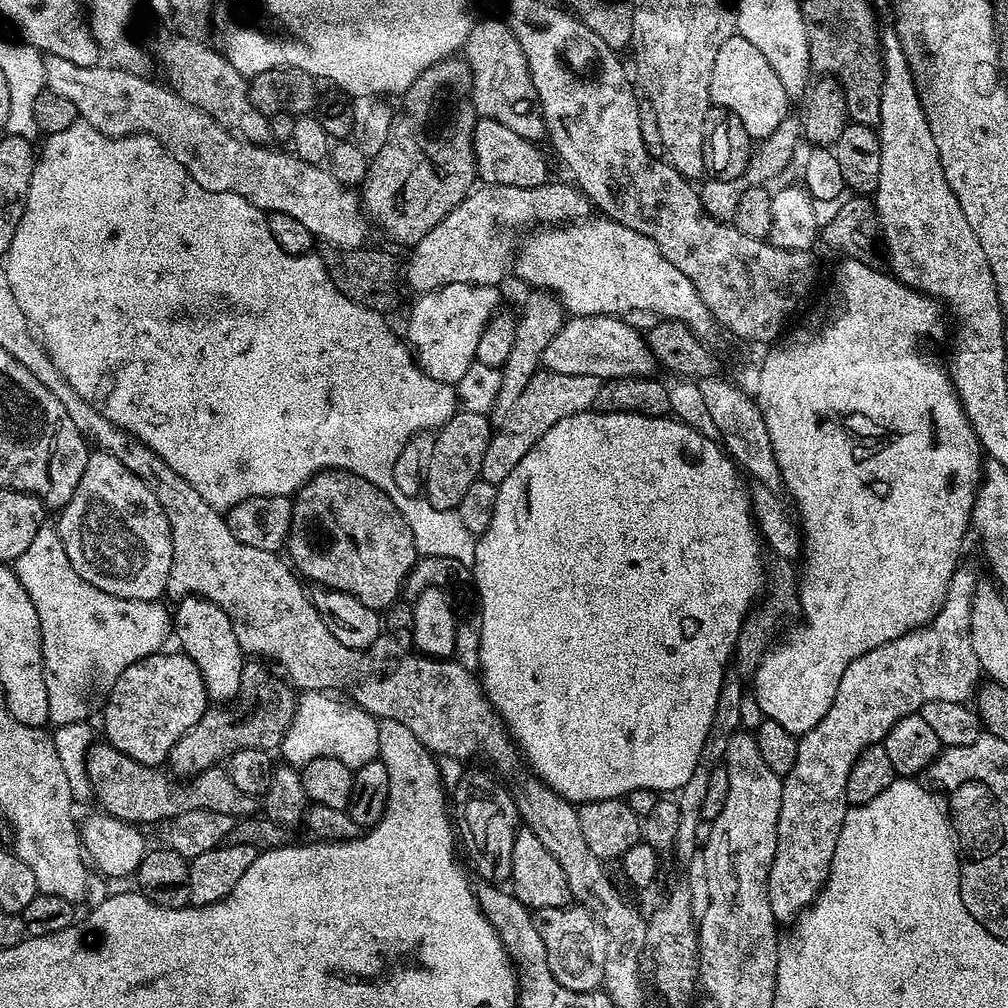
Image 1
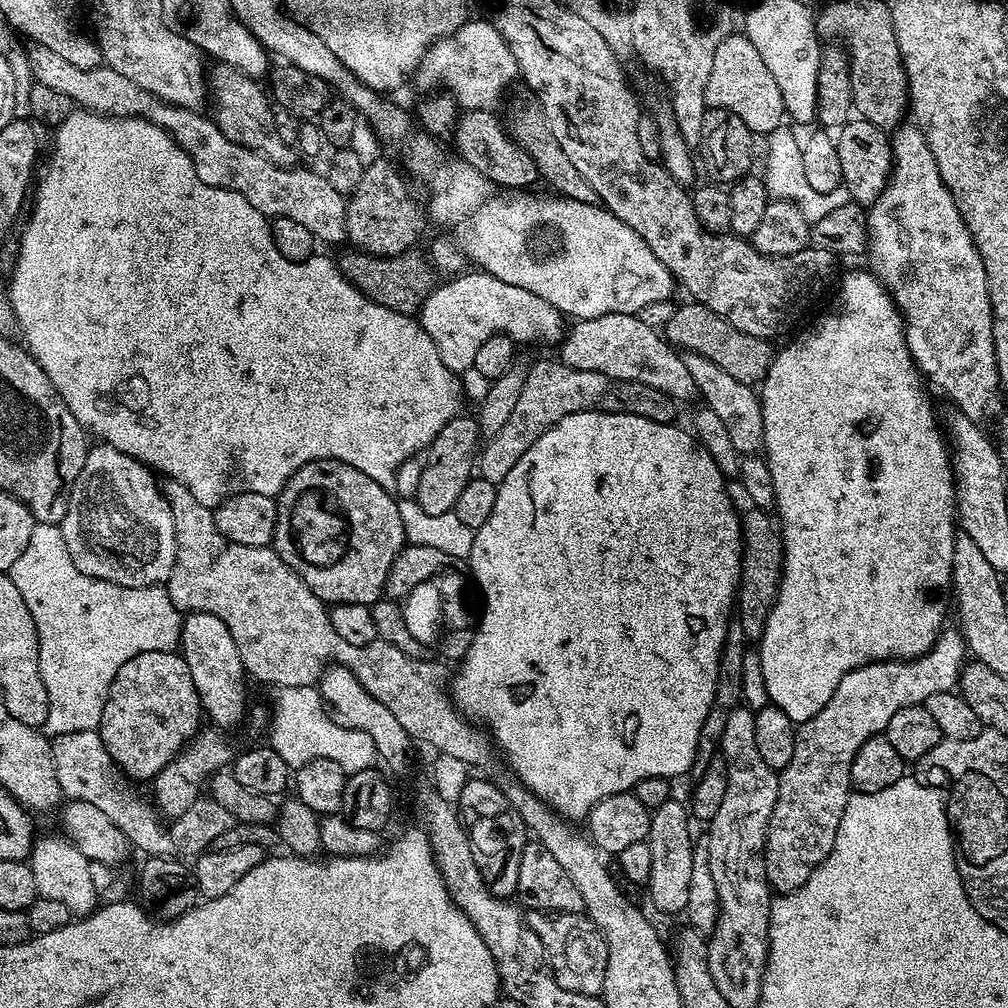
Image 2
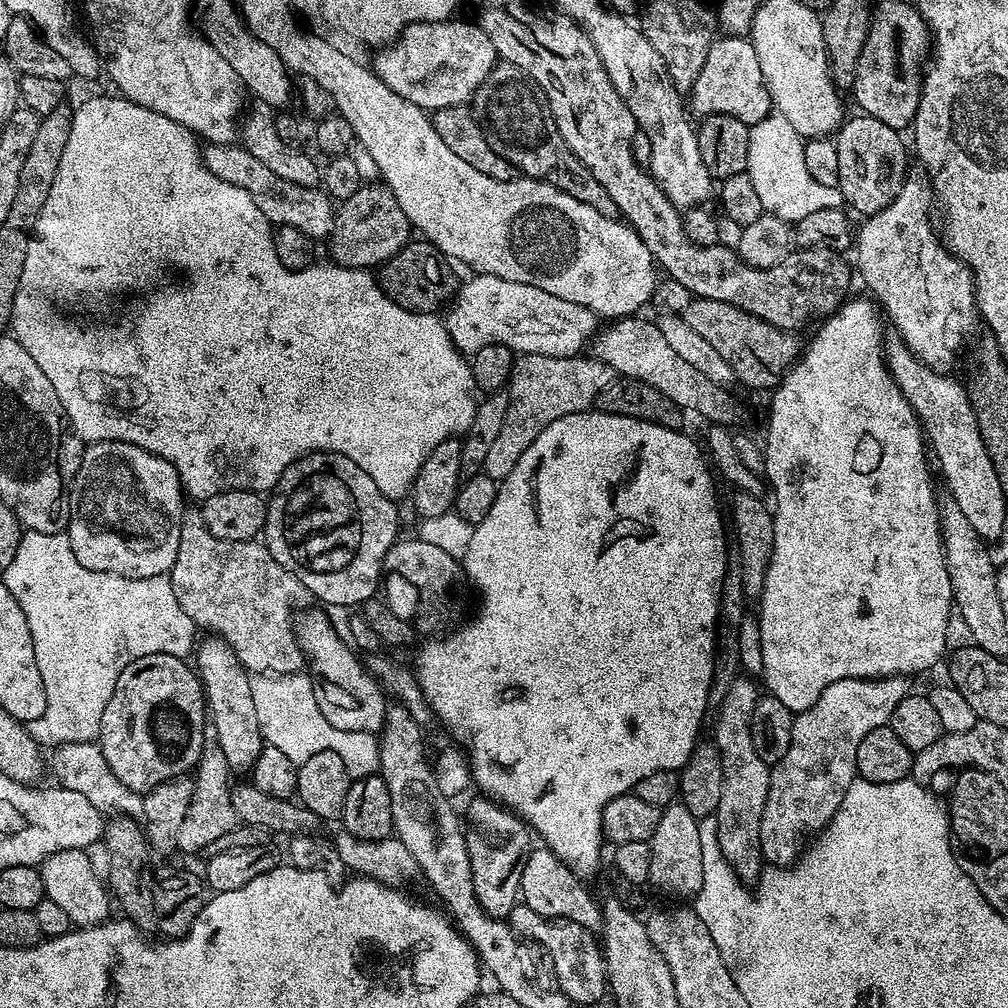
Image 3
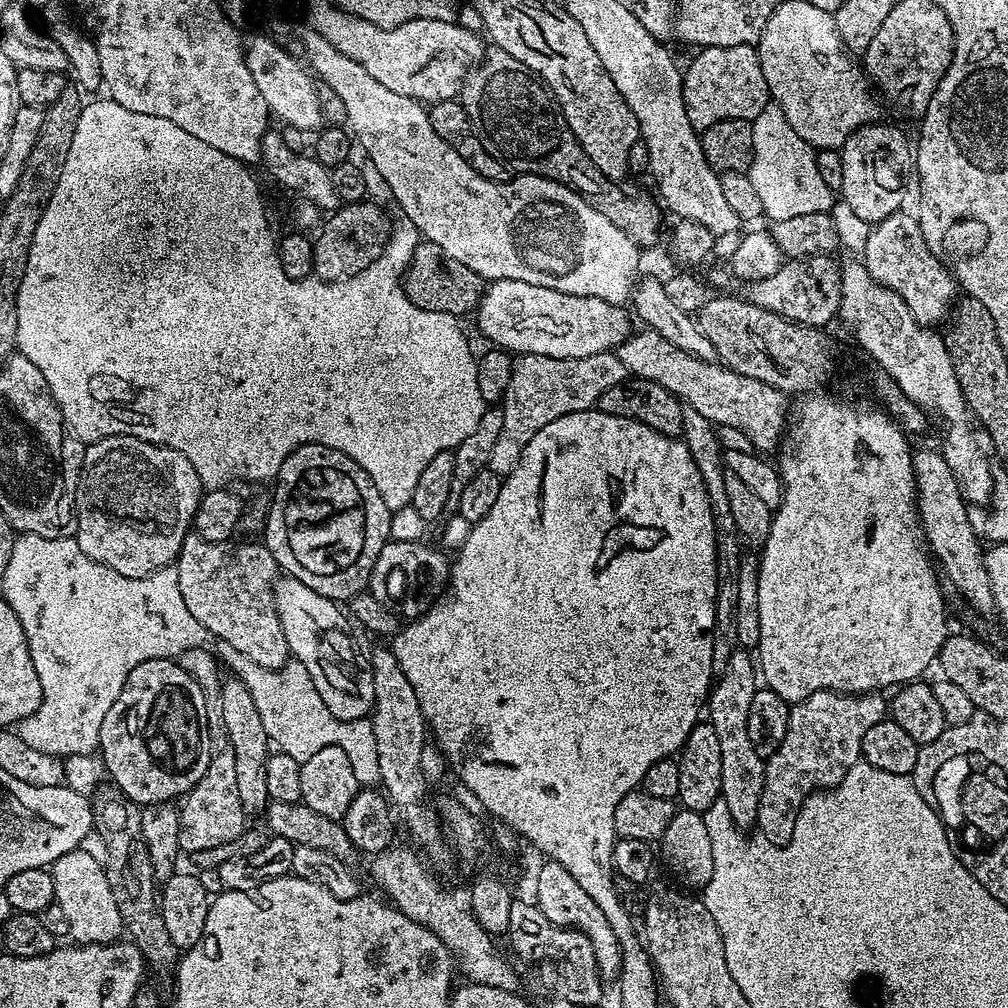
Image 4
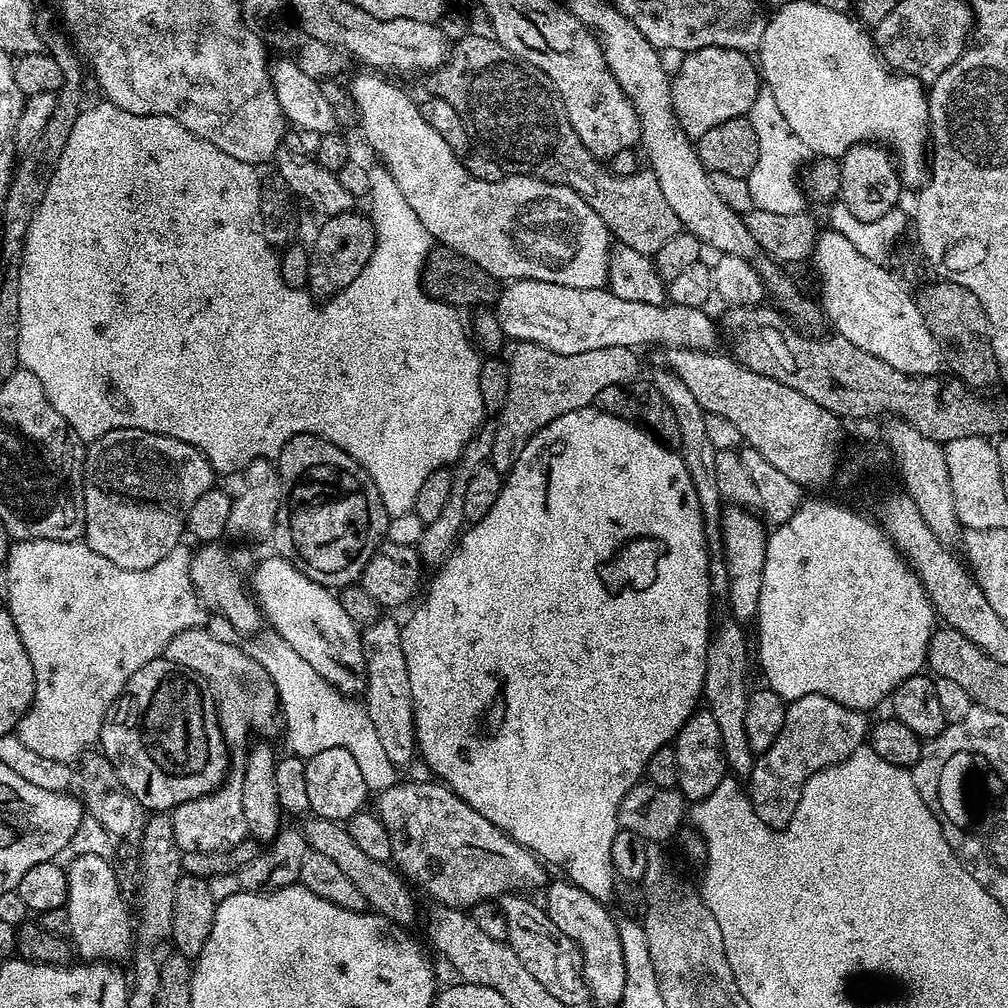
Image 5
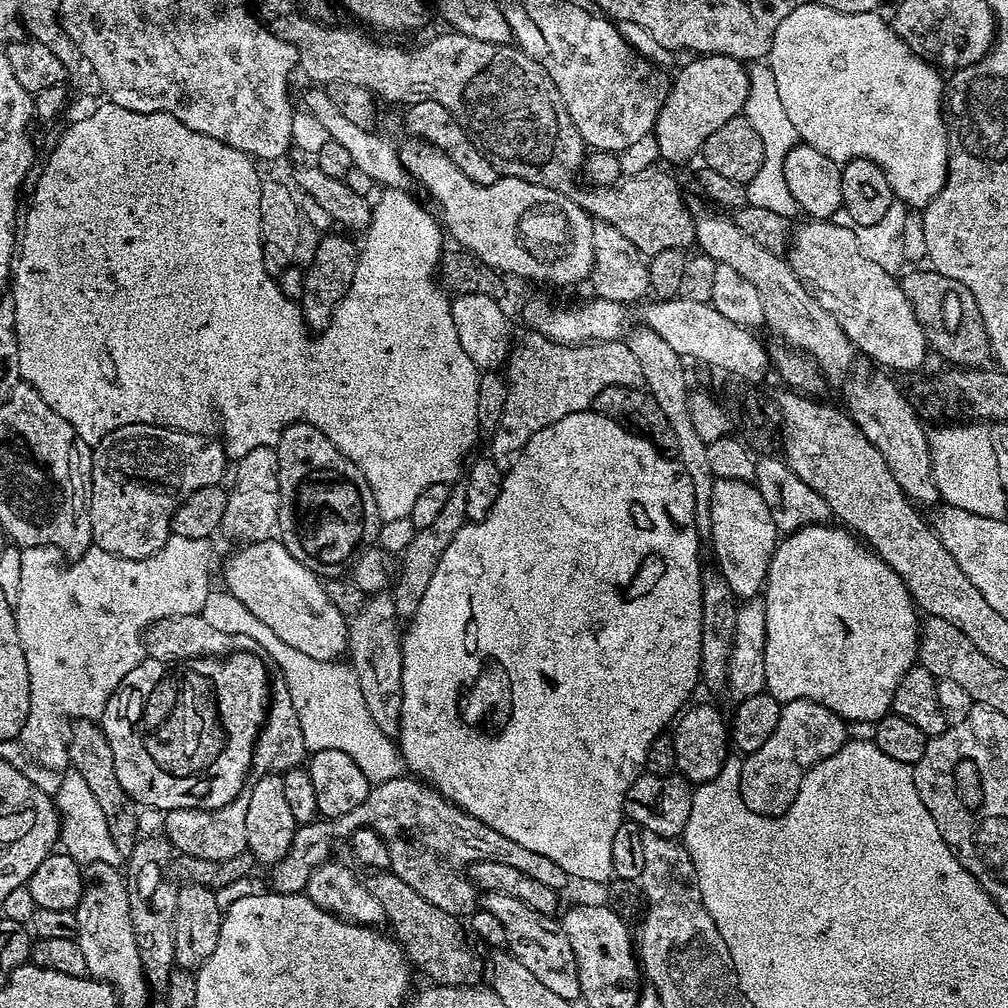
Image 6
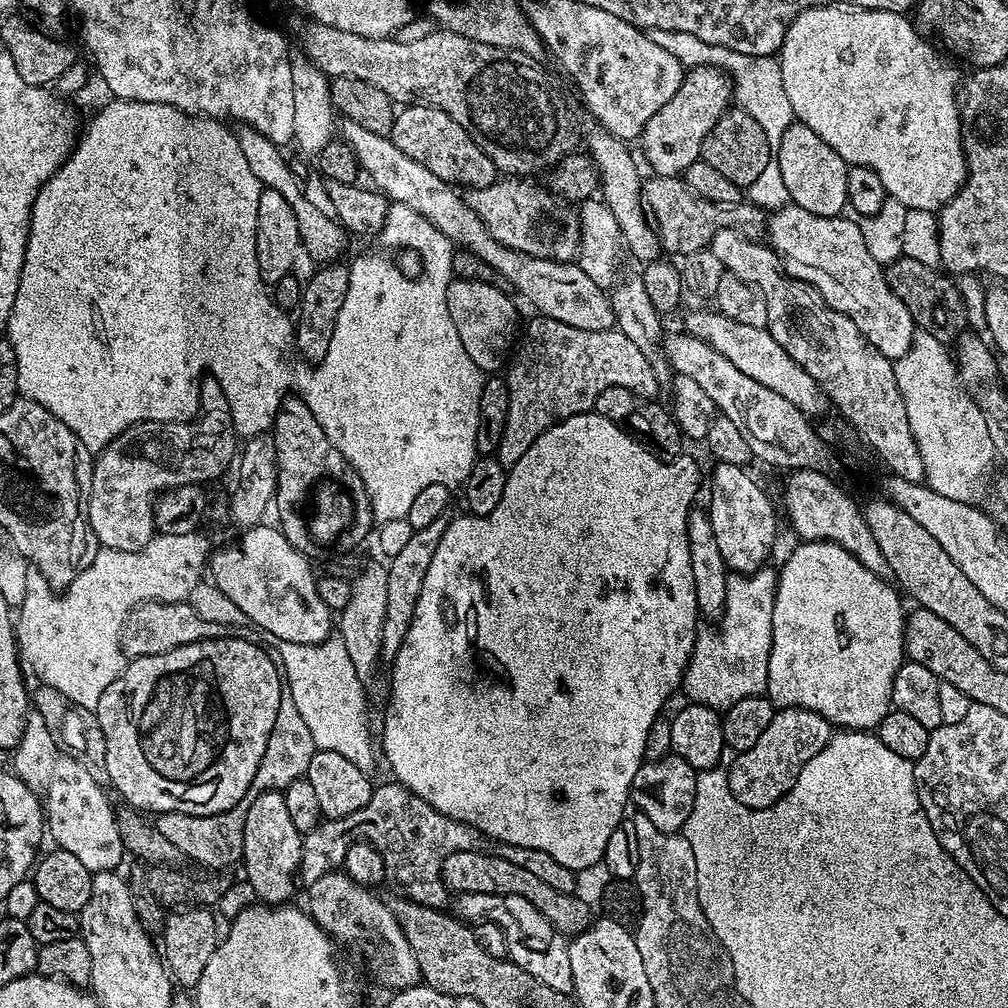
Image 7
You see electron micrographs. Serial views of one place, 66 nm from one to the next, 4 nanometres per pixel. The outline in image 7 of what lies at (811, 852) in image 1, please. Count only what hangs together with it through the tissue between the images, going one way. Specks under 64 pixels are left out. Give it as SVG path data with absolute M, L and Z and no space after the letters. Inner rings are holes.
M779 709L758 743L750 746L750 750L735 753L732 764L727 765L736 800L748 808L773 808L794 786L798 774L802 774L802 766L826 747L833 734L833 725L822 714L814 714L814 710Z

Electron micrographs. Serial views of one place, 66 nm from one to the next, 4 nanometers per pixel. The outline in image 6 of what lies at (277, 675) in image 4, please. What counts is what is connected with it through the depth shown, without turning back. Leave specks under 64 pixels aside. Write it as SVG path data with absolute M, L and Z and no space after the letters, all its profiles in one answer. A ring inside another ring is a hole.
M274 648L271 654L290 690L290 702L309 753L342 750L342 754L354 758L354 766L366 774L369 785L390 782L390 778L405 775L404 762L393 737L382 734L374 718L370 718L366 698L362 698L362 686L358 686L358 678L347 663L310 658L302 654L302 650L293 648Z

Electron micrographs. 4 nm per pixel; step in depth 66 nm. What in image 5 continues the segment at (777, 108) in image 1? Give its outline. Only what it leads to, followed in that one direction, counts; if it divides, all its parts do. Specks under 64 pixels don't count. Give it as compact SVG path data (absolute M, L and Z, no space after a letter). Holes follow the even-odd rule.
M710 46L694 50L683 57L684 60L671 77L672 105L680 128L689 138L698 138L722 122L730 122L739 116L747 117L762 90L762 77L758 64L747 52Z

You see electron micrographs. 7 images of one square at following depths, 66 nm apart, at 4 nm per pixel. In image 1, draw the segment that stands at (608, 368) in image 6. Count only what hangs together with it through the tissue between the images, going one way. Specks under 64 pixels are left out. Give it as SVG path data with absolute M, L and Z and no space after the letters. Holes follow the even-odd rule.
M541 370L526 382L526 390L518 398L514 410L504 419L504 423L493 431L490 446L486 446L486 454L482 454L482 470L480 479L499 485L510 475L510 470L530 454L534 442L542 438L562 418L577 416L593 407L598 398L598 390L602 381L590 374L554 374Z

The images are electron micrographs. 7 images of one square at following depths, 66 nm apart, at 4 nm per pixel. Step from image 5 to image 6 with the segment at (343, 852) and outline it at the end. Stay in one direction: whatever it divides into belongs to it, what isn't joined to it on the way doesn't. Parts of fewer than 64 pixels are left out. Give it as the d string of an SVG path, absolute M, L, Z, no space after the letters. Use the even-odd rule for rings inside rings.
M390 870L368 872L363 877L363 882L366 890L370 890L371 896L377 902L382 902L387 927L392 927L391 935L404 949L404 955L414 965L417 973L425 972L432 979L429 981L433 985L449 984L462 988L481 983L482 960L468 949L468 944L464 941L465 929L457 917L446 914L446 910L438 910L438 906L426 902L422 894L418 894L411 886L406 886L406 882L402 882L402 878L398 878Z

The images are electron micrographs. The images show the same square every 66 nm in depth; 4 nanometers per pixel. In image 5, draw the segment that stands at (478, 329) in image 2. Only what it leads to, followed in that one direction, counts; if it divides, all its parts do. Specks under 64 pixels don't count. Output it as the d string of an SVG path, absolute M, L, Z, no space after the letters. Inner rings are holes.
M517 280L509 283L501 291L494 303L494 315L503 335L512 342L537 344L554 354L586 354L586 350L606 350L606 346L622 346L633 350L639 344L664 344L668 348L692 348L694 351L715 349L718 324L707 316L704 308L678 306L671 302L650 305L646 302L626 301L618 295L602 288L575 288L558 286L554 282L537 280Z

